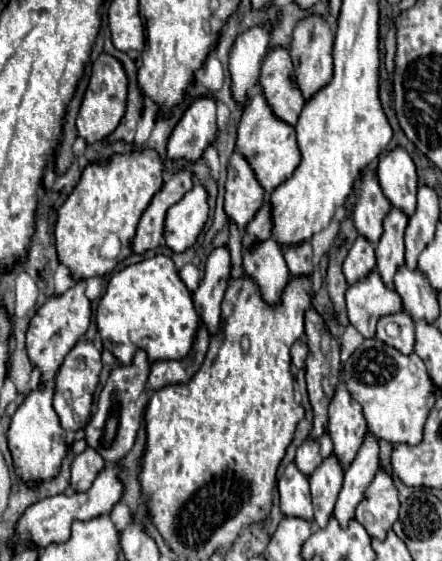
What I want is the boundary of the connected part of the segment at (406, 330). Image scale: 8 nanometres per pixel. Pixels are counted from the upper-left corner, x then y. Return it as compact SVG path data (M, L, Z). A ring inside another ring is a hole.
M398 312L398 314L392 314L392 316L384 316L384 318L380 318L380 322L378 322L376 338L380 338L384 344L388 344L388 346L392 346L392 348L396 348L398 352L402 352L402 354L408 356L408 354L414 352L414 322L412 322L412 318L408 318L406 312ZM388 322L394 322L394 324L400 326L398 338L390 338L390 336L386 334L384 328L386 328Z

